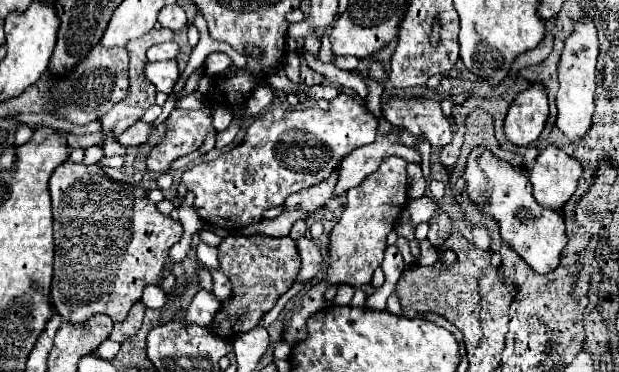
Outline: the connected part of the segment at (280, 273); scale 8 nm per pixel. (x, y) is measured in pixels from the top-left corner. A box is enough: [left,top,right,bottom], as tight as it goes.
[209,234,301,338]

